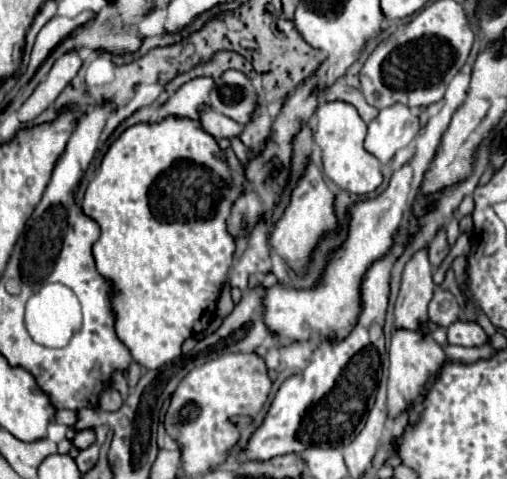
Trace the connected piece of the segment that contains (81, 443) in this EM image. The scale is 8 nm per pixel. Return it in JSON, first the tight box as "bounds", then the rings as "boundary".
{"bounds":[67,429,97,449],"boundary":[[[67,429],[67,439],[73,443],[75,449],[87,449],[89,445],[93,445],[97,441],[97,435],[93,429]]]}

